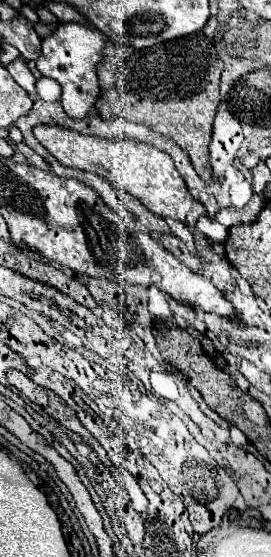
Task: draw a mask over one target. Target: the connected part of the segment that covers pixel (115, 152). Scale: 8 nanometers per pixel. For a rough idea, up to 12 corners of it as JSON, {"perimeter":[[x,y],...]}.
{"perimeter":[[36,125],[66,167],[90,171],[152,213],[196,225],[204,207],[144,125],[120,139]]}

